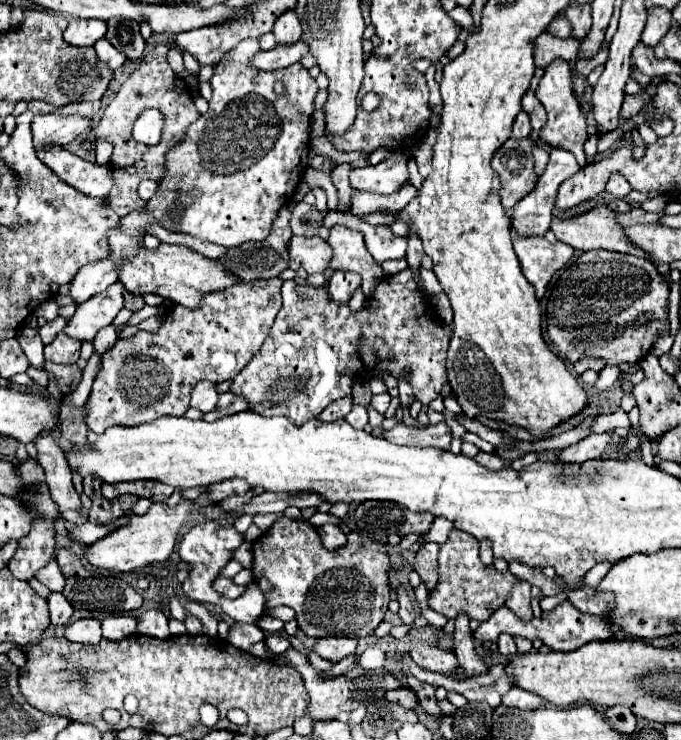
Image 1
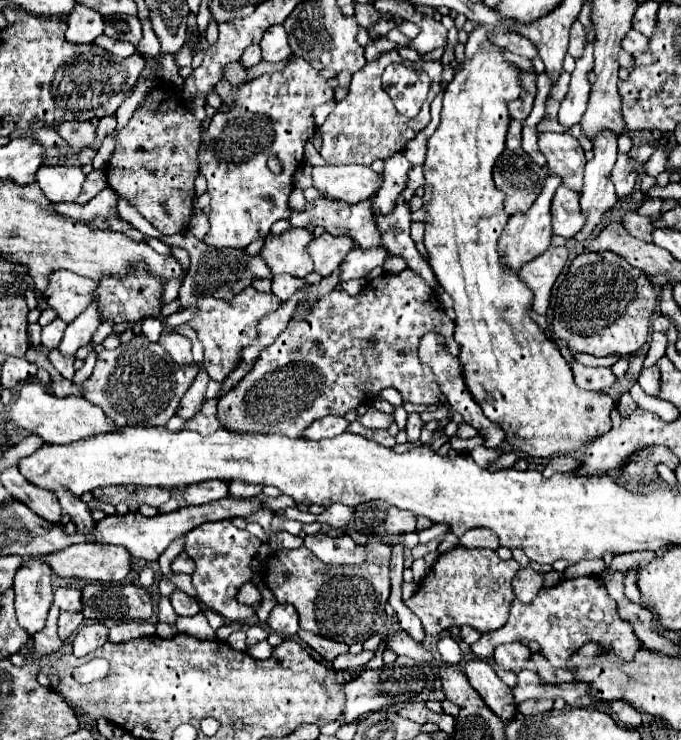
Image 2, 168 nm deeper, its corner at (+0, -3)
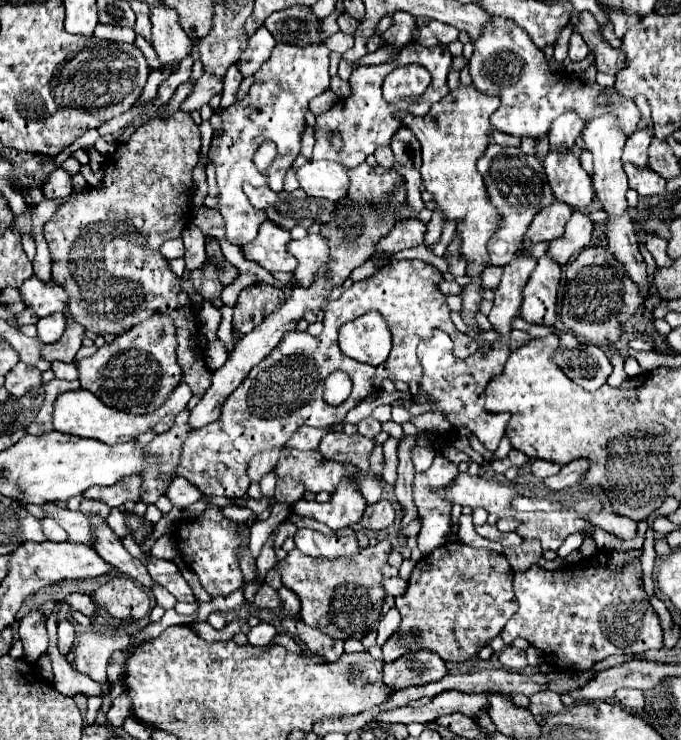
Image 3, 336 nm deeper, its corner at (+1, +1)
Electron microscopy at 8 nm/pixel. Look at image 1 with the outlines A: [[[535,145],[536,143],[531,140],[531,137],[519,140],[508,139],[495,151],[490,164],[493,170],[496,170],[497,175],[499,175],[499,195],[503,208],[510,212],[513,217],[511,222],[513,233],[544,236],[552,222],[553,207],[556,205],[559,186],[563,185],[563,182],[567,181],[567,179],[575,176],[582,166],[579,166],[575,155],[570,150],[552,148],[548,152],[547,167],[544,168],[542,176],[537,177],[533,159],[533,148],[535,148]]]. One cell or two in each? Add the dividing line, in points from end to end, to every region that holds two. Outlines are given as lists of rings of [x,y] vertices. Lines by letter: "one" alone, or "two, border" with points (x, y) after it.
A: two, border (538, 177), (532, 190), (510, 212)

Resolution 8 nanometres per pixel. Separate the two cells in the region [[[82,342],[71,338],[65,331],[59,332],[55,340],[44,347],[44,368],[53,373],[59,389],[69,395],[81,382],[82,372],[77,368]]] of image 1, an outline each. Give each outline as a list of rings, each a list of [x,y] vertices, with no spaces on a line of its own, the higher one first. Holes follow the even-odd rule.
[[[65,331],[59,332],[55,340],[44,347],[44,358],[54,364],[76,364],[81,353],[82,342],[71,338]]]
[[[44,362],[44,368],[46,371],[53,373],[59,389],[61,392],[64,392],[65,396],[73,392],[79,382],[81,382],[82,372],[77,367],[77,364],[54,364],[54,362]]]

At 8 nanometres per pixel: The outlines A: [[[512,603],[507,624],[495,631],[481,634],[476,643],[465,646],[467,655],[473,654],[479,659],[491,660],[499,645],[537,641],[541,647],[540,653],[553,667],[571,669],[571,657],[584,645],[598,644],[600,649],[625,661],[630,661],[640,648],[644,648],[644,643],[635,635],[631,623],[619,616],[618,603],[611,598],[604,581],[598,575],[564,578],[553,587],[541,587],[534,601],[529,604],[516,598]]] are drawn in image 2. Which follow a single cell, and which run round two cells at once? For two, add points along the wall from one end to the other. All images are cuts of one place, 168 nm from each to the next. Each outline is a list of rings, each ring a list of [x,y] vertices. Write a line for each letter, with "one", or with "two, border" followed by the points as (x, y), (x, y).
A: one

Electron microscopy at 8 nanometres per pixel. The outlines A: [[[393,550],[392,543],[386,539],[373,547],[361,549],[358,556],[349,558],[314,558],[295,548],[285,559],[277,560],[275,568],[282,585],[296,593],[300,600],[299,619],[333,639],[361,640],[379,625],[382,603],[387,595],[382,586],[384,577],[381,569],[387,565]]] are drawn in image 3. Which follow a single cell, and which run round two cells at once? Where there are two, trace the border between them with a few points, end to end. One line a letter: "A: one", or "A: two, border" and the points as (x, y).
A: one

